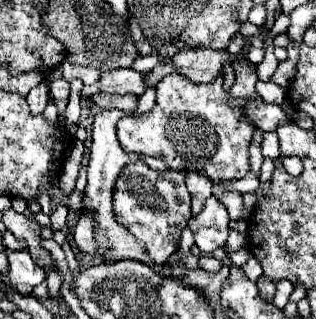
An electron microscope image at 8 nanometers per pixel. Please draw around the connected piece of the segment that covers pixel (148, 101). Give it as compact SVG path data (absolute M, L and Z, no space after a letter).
M150 88L148 94L142 94L142 98L138 98L138 106L136 106L134 112L130 112L130 116L144 114L144 112L148 112L152 106L154 106L154 88Z

